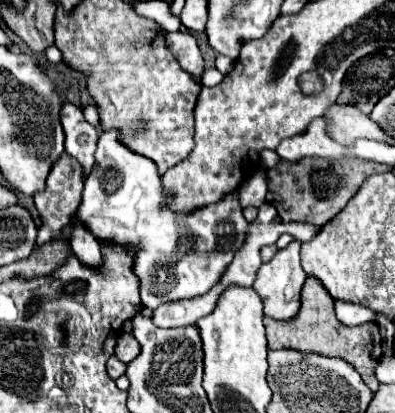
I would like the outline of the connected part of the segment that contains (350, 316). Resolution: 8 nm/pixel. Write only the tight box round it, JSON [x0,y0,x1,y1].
[335,301,377,325]

